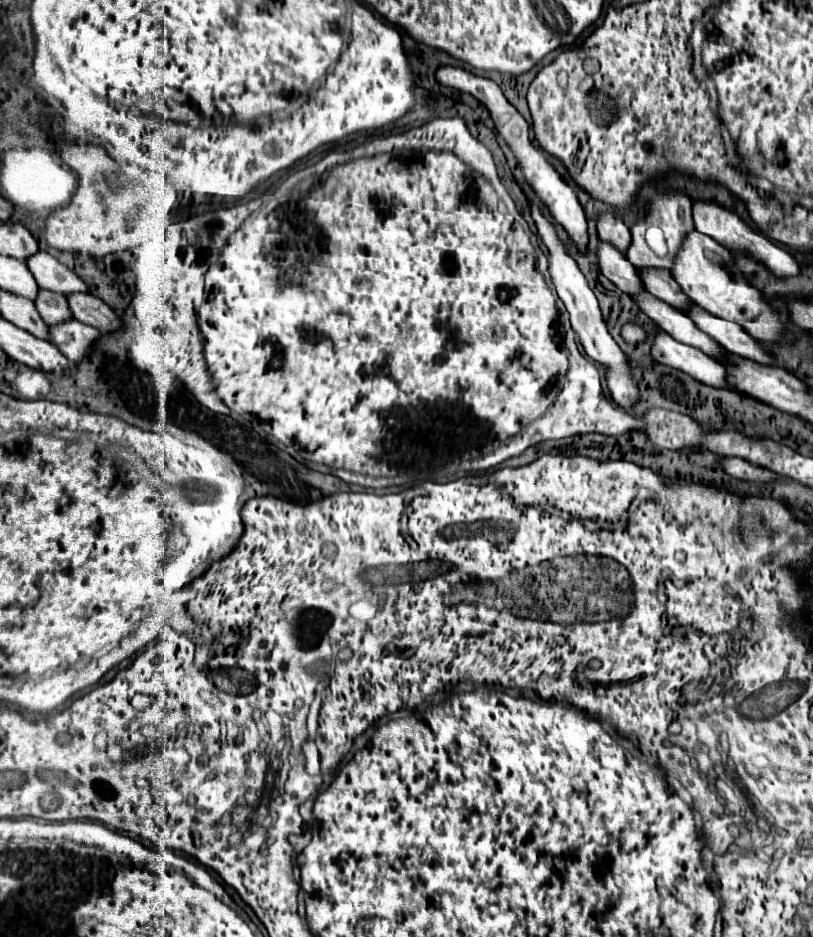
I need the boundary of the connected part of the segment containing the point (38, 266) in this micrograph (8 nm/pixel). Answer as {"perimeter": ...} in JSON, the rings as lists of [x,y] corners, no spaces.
{"perimeter":[[[36,251],[26,261],[26,267],[34,275],[38,287],[56,291],[56,293],[74,293],[74,291],[88,291],[88,287],[82,283],[82,279],[70,271],[66,265],[62,265],[56,257],[52,257],[46,251]]]}

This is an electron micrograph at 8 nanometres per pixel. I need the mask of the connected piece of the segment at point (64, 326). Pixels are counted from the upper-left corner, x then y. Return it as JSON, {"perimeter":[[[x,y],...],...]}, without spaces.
{"perimeter":[[[70,319],[50,325],[48,337],[50,343],[56,345],[56,349],[60,349],[68,359],[80,361],[80,357],[84,357],[84,349],[88,349],[88,345],[92,345],[96,337],[100,337],[100,331],[76,319]]]}

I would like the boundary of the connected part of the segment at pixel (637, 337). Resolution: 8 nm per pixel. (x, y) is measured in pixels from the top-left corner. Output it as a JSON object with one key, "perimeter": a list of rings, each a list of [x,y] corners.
{"perimeter":[[[624,325],[622,327],[622,337],[628,341],[628,343],[634,343],[634,345],[638,345],[640,341],[644,341],[646,339],[646,333],[638,327],[638,325]]]}

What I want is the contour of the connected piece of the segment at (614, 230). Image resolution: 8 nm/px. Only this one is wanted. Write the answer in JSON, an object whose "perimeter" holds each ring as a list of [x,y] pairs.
{"perimeter":[[[602,211],[598,217],[598,237],[604,241],[612,241],[612,245],[616,245],[616,249],[620,249],[624,253],[624,249],[628,247],[628,241],[630,241],[630,231],[624,225],[620,215]]]}

